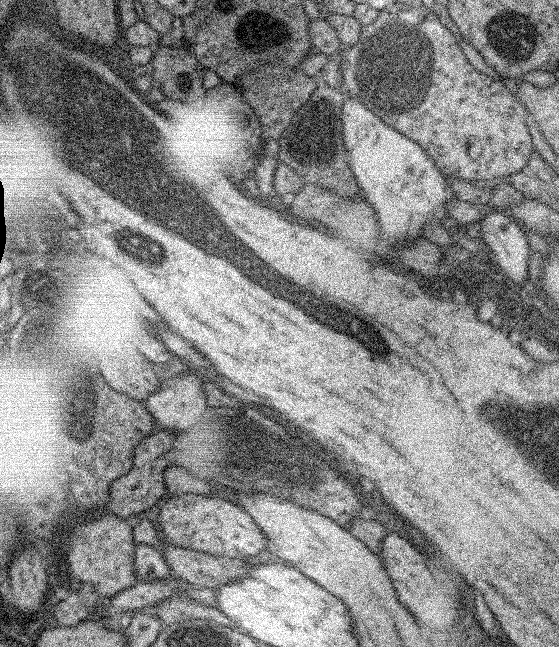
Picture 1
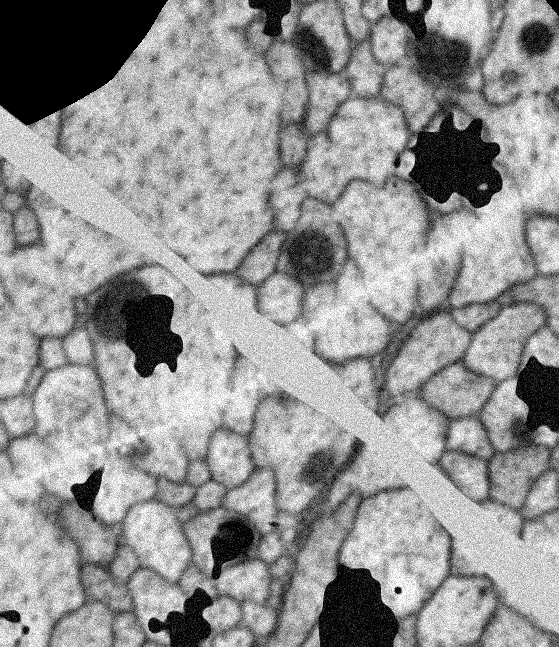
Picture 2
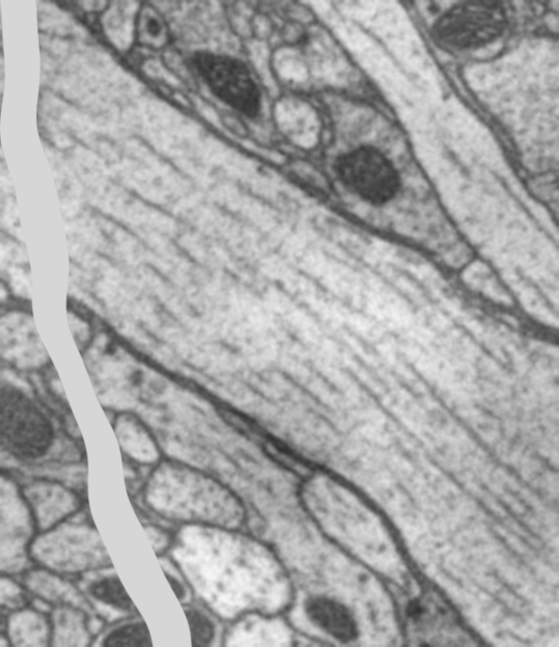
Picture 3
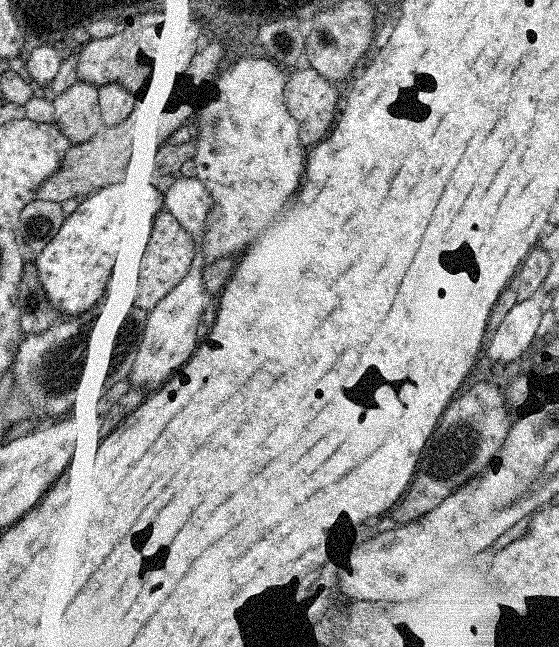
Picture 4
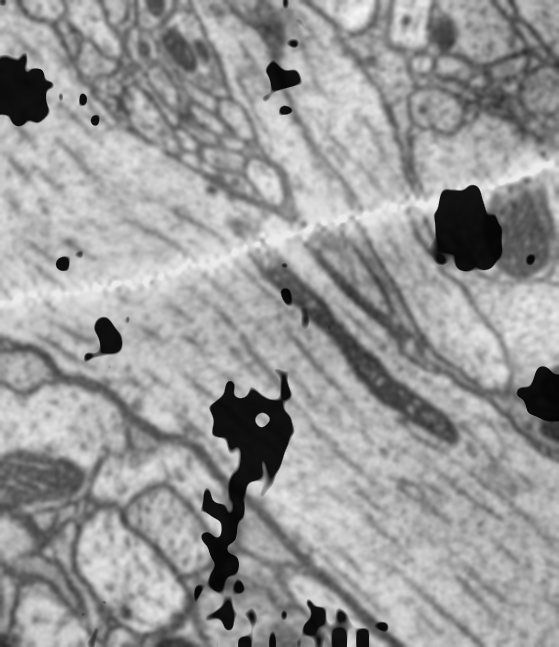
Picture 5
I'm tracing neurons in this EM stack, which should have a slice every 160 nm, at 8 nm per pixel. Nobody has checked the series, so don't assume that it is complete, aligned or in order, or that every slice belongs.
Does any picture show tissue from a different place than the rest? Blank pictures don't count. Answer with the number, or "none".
2

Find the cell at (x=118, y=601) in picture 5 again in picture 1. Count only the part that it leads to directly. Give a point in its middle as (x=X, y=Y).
(x=288, y=611)

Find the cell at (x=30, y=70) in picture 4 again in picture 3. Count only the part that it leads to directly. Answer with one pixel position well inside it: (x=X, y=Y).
(x=4, y=592)

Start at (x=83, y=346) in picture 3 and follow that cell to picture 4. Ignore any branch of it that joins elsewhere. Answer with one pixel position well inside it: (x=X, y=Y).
(x=309, y=100)

